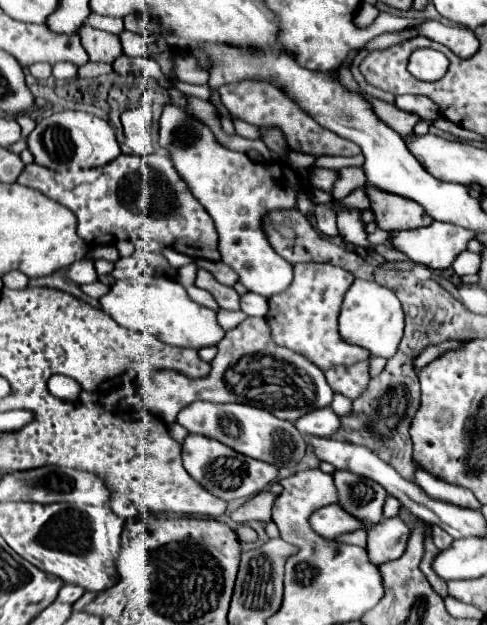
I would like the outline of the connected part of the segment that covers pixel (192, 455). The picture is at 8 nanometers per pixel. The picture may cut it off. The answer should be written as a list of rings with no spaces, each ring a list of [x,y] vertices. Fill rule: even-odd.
[[[189,434],[183,442],[183,466],[199,484],[203,484],[207,490],[211,490],[221,500],[235,500],[235,498],[257,494],[277,478],[275,466],[263,464],[261,460],[247,458],[227,448],[221,442],[215,442],[211,438],[197,436],[197,434]]]

